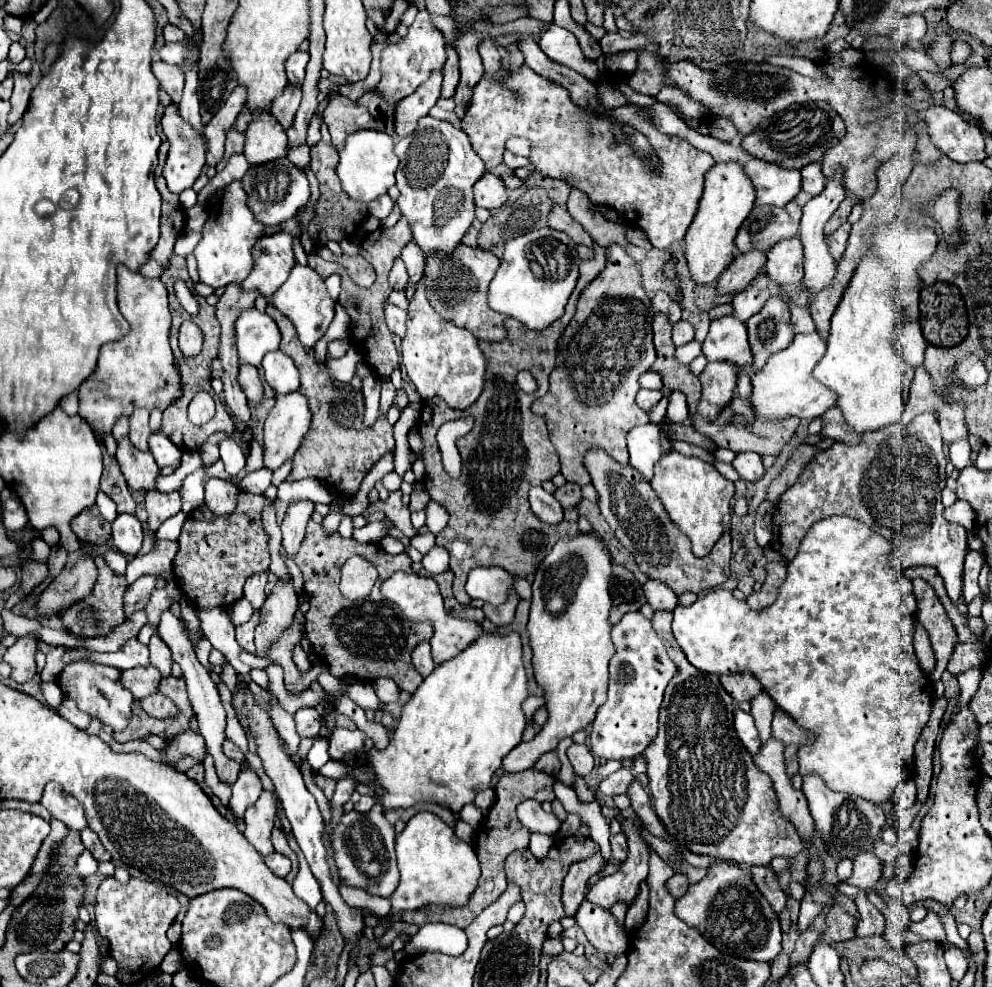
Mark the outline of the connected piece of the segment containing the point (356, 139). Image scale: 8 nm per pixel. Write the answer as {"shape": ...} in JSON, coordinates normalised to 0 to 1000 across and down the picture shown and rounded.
{"shape":[[[360,133],[350,139],[348,149],[342,153],[340,177],[344,181],[346,194],[354,202],[372,206],[382,198],[390,196],[394,187],[398,187],[398,171],[402,167],[402,161],[396,155],[396,147],[398,147],[396,139],[384,133]]]}

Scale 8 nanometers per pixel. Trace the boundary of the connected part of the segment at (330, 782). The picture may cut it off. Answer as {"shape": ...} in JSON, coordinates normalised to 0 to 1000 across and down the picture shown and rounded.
{"shape":[[[316,783],[316,791],[318,791],[318,795],[320,797],[324,797],[326,799],[326,803],[328,803],[328,807],[330,810],[334,810],[334,805],[336,805],[336,799],[338,799],[338,789],[332,789],[332,787],[326,787],[326,785],[322,785],[322,783]]]}

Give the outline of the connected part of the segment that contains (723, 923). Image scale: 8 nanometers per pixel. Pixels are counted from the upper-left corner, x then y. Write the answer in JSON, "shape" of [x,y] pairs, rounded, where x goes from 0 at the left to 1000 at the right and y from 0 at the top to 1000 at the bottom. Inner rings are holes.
{"shape":[[[723,872],[723,876],[715,878],[713,887],[705,895],[695,897],[693,905],[682,911],[680,925],[693,937],[703,939],[705,945],[731,968],[779,974],[787,964],[785,929],[743,874]]]}

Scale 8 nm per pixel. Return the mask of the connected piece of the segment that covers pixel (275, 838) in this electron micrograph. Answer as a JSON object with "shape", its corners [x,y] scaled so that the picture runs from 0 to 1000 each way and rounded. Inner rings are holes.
{"shape":[[[275,840],[273,852],[275,852],[275,858],[277,858],[277,862],[279,862],[279,864],[283,864],[283,866],[289,866],[289,868],[293,870],[293,874],[295,874],[295,880],[293,880],[291,889],[297,889],[297,887],[299,887],[299,882],[301,882],[301,872],[299,872],[299,866],[297,866],[297,862],[293,862],[293,858],[291,858],[291,854],[289,854],[289,850],[287,850],[285,842],[283,842],[283,840]]]}

